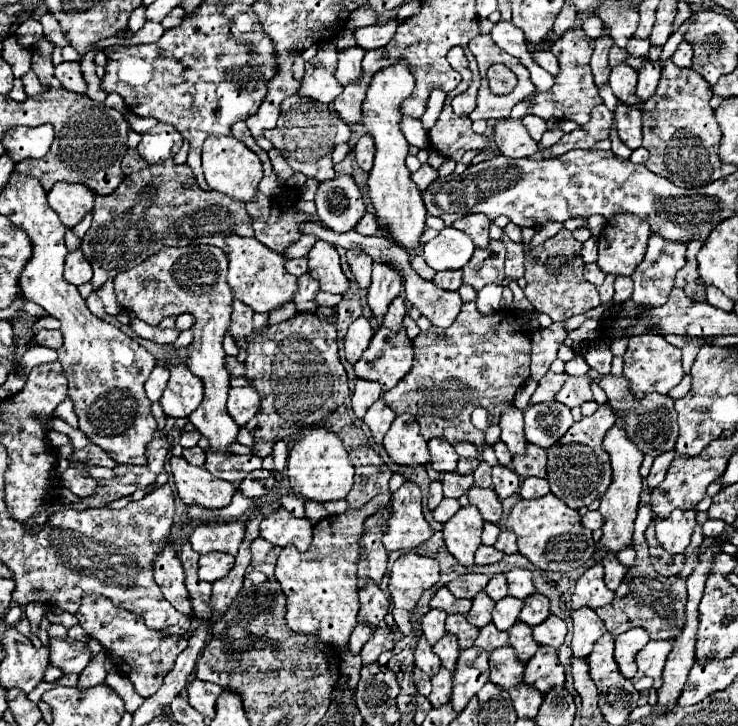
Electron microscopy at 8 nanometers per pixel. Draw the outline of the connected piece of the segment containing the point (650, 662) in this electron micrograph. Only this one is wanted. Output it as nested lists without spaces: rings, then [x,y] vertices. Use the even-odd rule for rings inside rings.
[[[650,641],[642,651],[636,655],[638,663],[638,673],[632,681],[638,681],[640,677],[652,677],[654,679],[654,689],[660,689],[662,685],[662,669],[666,663],[666,657],[672,649],[670,641]]]

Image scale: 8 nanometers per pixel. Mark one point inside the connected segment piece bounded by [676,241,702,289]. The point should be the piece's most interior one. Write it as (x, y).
(690, 272)

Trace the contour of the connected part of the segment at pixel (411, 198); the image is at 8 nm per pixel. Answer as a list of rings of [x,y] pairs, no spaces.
[[[398,61],[396,65],[380,69],[366,91],[366,99],[362,103],[362,123],[368,129],[368,133],[374,139],[376,145],[376,157],[374,157],[374,167],[368,177],[368,189],[370,189],[370,199],[376,209],[376,219],[378,225],[384,225],[390,229],[392,237],[396,239],[398,245],[406,249],[418,247],[418,239],[424,231],[424,221],[426,221],[426,207],[420,195],[420,189],[416,183],[410,179],[410,171],[406,169],[406,157],[408,157],[408,141],[404,133],[400,131],[400,121],[402,121],[402,111],[400,105],[406,97],[410,97],[414,89],[414,77],[408,67],[408,61]]]

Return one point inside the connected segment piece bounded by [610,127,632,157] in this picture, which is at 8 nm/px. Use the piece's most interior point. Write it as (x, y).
(618, 147)

